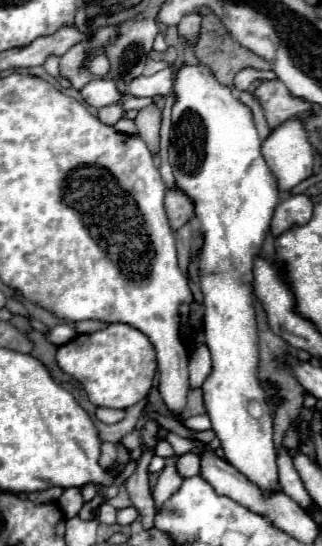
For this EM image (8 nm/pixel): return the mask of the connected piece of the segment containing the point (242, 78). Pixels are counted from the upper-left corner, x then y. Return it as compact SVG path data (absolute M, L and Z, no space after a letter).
M245 68L241 70L234 78L234 85L237 90L245 91L249 88L249 83L256 80L275 80L277 76L271 70L269 71L259 71L253 68Z

